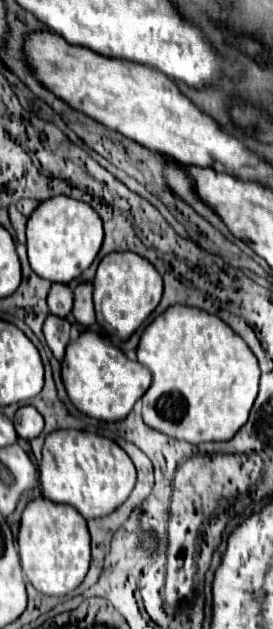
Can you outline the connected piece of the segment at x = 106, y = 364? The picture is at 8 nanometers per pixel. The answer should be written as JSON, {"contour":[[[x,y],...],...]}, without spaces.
{"contour":[[[94,331],[82,333],[66,347],[62,361],[62,381],[72,405],[98,421],[122,421],[132,411],[134,403],[150,387],[150,371],[138,361],[130,361],[118,347]]]}

